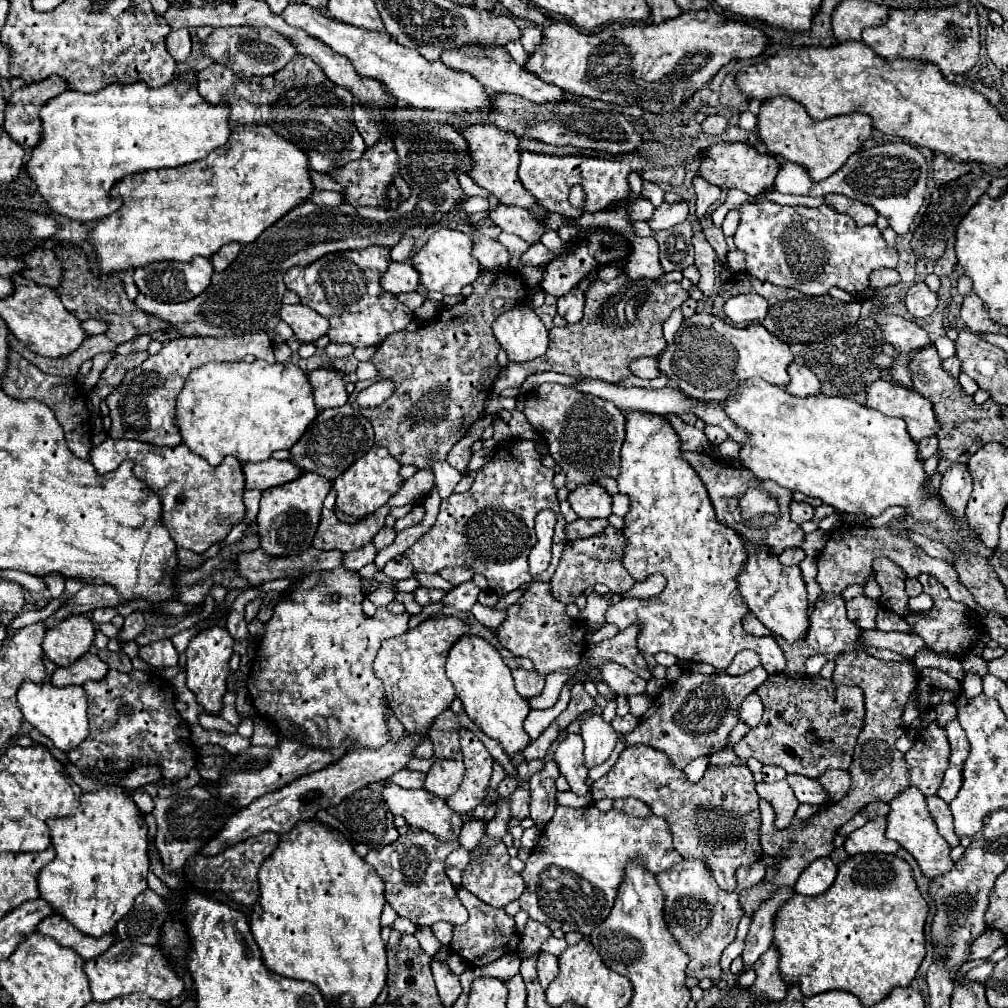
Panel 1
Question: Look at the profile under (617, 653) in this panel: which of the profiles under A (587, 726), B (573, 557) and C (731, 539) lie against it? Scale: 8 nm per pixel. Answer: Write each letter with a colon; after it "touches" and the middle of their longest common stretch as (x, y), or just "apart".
A: apart
B: apart
C: touches (637, 635)

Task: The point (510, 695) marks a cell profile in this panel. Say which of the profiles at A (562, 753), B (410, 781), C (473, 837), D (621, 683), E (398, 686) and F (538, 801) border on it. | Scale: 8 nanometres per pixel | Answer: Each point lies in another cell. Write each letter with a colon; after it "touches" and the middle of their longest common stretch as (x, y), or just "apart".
A: apart
B: apart
C: apart
D: apart
E: touches (445, 663)
F: apart

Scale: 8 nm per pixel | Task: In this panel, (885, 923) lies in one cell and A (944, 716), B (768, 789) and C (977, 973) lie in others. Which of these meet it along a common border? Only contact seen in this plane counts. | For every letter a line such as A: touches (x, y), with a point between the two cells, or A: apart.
A: apart
B: apart
C: apart

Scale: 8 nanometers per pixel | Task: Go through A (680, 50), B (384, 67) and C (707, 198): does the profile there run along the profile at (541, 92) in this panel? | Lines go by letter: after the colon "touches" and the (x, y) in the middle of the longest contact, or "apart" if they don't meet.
A: touches (543, 79)
B: touches (468, 73)
C: apart

